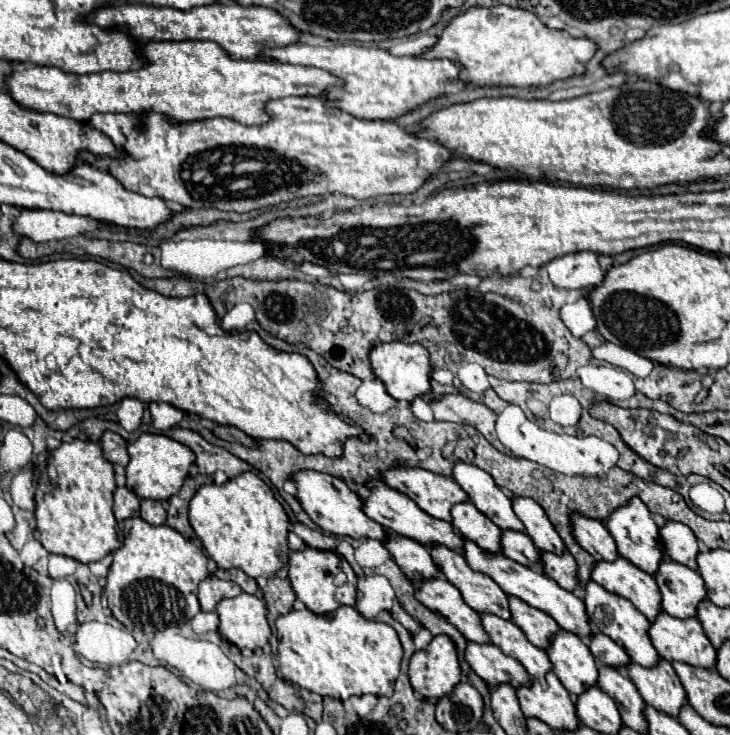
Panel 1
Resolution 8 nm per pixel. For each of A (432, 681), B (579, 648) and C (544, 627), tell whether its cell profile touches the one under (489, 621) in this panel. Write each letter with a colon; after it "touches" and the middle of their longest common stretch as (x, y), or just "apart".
A: apart
B: touches (550, 660)
C: touches (527, 637)

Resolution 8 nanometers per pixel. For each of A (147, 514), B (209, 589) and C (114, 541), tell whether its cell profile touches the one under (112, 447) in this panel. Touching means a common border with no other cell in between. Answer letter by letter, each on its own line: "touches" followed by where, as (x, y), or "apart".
A: apart
B: apart
C: touches (103, 454)

